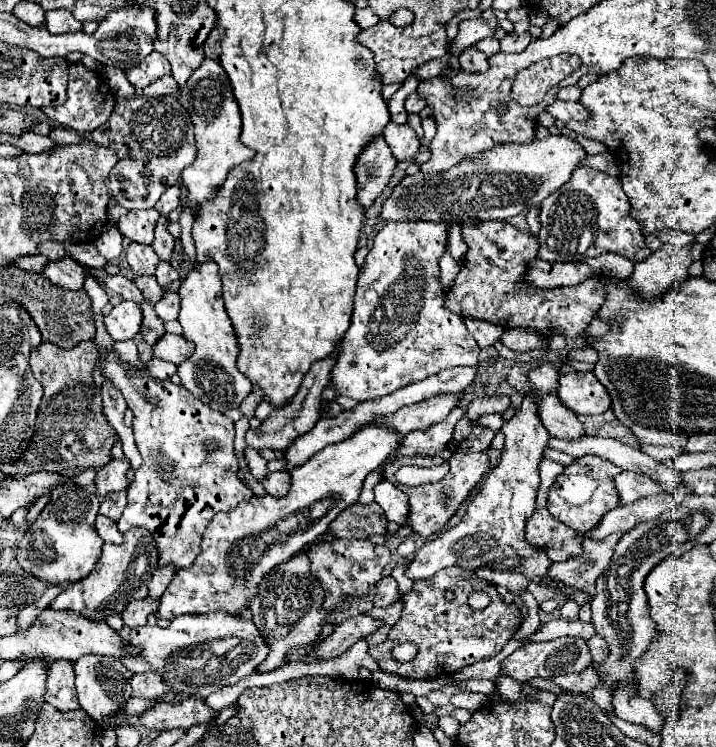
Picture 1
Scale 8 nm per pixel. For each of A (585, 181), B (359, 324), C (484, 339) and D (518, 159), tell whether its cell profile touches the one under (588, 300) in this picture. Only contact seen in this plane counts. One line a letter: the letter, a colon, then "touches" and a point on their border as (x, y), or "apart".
A: touches (538, 244)
B: touches (449, 308)
C: touches (484, 319)
D: touches (493, 220)

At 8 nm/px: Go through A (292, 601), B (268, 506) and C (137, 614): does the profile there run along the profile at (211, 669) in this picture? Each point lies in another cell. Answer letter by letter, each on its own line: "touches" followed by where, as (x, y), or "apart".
A: touches (265, 641)
B: touches (207, 612)
C: touches (138, 626)

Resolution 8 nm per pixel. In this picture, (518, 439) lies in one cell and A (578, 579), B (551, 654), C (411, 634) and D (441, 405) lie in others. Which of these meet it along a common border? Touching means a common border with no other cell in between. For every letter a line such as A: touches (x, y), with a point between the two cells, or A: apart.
A: touches (566, 583)
B: apart
C: touches (445, 568)
D: apart

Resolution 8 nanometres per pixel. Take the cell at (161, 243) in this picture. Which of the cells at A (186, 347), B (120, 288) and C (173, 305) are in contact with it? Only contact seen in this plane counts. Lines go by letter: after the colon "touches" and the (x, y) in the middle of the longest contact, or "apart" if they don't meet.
A: apart
B: apart
C: apart

